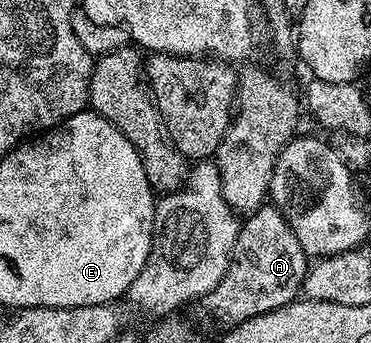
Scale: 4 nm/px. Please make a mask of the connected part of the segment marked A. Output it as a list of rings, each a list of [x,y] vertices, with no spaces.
[[[264,204],[242,219],[229,268],[221,284],[207,295],[205,305],[226,324],[273,312],[300,297],[308,265],[309,256],[301,248],[301,240],[293,236],[293,228],[283,213],[274,204]]]

